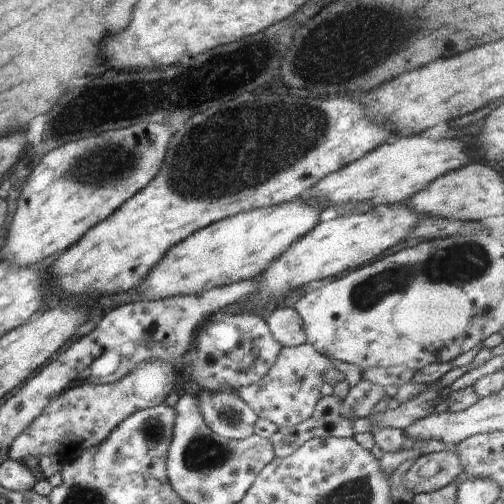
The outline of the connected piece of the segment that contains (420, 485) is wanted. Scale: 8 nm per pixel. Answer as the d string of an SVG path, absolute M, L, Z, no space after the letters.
M449 447L444 451L416 458L414 464L400 476L400 480L406 492L417 495L448 486L452 481L459 480L463 471L456 451Z

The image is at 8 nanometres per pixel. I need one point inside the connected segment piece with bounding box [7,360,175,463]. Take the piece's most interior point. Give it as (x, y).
(81, 417)

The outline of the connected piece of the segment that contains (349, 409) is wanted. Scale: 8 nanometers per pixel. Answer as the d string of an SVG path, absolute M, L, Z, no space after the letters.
M361 379L356 386L349 387L349 393L342 399L341 413L350 420L370 416L372 408L385 398L384 389L376 383Z

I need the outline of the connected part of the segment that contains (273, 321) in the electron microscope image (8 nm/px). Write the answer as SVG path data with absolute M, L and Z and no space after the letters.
M293 307L272 308L266 320L272 336L282 347L295 347L307 342L303 320Z

